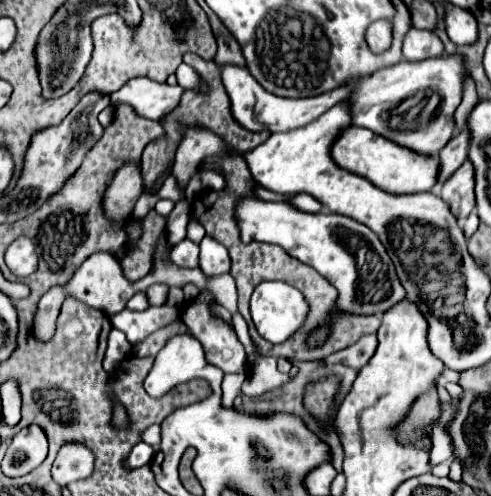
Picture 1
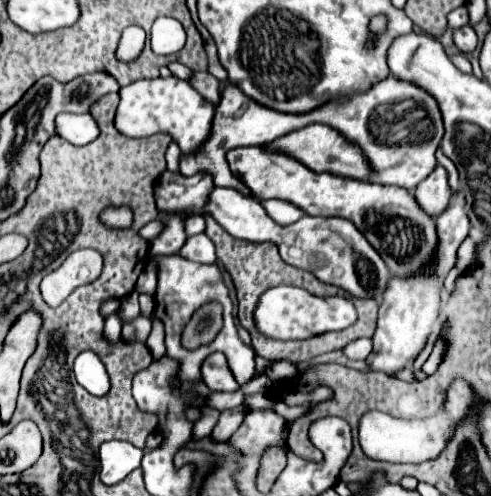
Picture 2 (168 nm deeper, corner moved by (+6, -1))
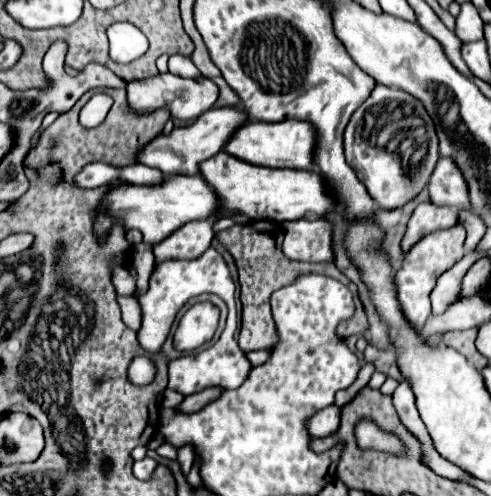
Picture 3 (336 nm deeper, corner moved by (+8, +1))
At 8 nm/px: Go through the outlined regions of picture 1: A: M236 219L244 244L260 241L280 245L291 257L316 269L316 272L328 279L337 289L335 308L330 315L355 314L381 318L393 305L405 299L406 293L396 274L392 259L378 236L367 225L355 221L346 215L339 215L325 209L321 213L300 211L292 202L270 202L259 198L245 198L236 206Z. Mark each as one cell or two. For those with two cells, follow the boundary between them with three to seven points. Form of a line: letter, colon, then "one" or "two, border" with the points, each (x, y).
A: one

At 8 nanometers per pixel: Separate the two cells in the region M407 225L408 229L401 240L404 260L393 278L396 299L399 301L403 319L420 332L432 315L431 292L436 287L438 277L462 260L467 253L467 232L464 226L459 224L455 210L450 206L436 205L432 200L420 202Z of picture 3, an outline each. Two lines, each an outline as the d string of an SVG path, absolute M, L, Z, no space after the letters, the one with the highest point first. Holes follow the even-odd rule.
M432 200L420 202L410 216L408 229L401 240L403 253L407 253L426 234L452 227L456 223L459 223L458 215L450 206L436 205Z
M459 223L426 234L407 250L400 268L393 275L396 299L399 301L403 319L417 331L421 331L432 315L431 292L436 287L438 277L466 255L466 238L467 232Z

